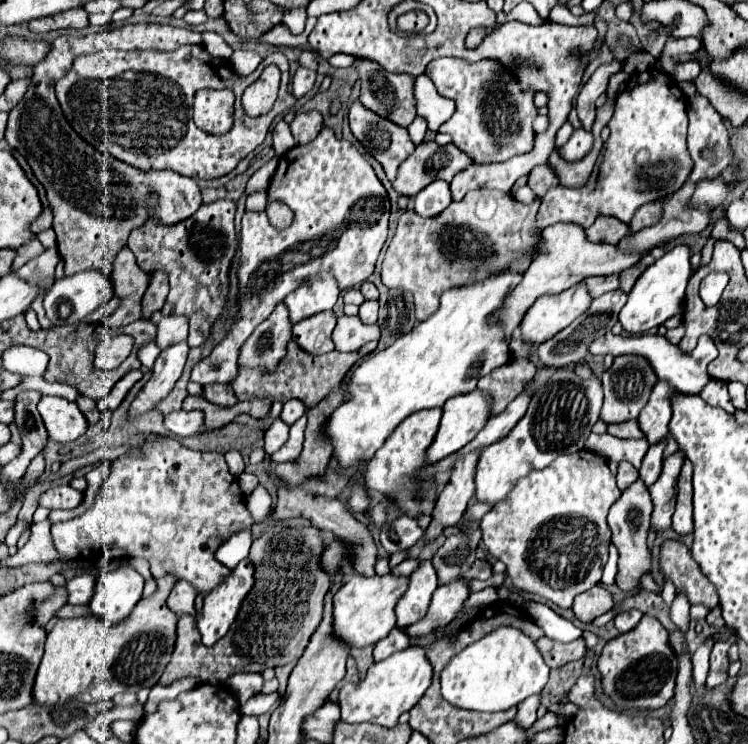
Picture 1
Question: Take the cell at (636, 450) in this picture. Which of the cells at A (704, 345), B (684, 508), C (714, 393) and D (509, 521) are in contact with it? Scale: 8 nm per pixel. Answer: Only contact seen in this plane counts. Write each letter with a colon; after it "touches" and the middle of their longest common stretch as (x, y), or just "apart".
A: apart
B: apart
C: apart
D: touches (597, 454)

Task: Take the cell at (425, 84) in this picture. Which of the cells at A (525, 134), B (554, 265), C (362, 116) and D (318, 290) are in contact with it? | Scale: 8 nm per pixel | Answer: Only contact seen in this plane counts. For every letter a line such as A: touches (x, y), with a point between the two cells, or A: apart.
A: touches (442, 96)
B: apart
C: apart
D: apart

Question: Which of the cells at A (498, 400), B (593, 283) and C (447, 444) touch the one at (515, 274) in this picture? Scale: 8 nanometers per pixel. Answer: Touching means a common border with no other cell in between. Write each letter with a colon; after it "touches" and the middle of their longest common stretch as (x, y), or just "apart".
A: touches (490, 372)
B: apart
C: touches (456, 395)

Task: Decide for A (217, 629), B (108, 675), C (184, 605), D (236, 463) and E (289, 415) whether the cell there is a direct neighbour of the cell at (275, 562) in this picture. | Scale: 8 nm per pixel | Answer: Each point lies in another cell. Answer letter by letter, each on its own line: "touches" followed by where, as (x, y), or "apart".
A: touches (238, 609)
B: touches (172, 649)
C: touches (187, 614)
D: apart
E: apart

